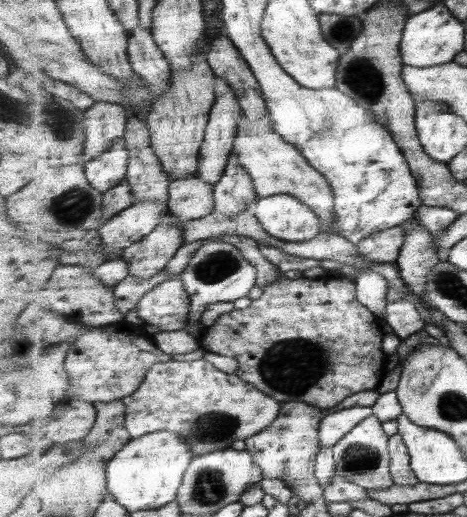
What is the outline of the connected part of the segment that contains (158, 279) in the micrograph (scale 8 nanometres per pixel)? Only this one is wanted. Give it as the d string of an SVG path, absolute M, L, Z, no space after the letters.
M164 269L152 279L139 279L135 275L130 275L120 285L115 287L116 305L123 315L126 315L126 319L124 319L126 325L127 316L132 309L137 309L140 301L143 301L143 297L157 285L170 279L171 273Z

